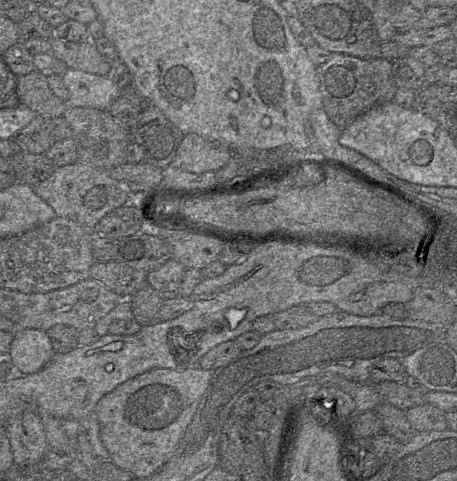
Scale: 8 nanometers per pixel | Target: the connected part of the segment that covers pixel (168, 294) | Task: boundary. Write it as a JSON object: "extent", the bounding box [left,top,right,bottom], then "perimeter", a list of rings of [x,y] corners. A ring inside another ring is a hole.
{"extent":[147,258,186,300],"perimeter":[[[172,258],[157,270],[147,273],[147,283],[160,295],[162,300],[179,296],[179,287],[186,268]]]}

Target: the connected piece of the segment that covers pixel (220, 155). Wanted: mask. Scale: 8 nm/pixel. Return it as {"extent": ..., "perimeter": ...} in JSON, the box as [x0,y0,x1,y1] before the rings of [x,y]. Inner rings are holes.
{"extent":[170,133,233,173],"perimeter":[[[185,133],[170,165],[190,173],[216,172],[233,156],[226,147],[196,133]]]}

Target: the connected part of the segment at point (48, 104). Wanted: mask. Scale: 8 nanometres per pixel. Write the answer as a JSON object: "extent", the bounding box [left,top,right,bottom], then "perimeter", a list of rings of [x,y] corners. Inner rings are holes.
{"extent":[16,70,67,119],"perimeter":[[[35,70],[27,75],[20,75],[16,96],[19,104],[31,109],[37,116],[56,119],[62,117],[67,108],[67,103],[51,90],[47,72]]]}

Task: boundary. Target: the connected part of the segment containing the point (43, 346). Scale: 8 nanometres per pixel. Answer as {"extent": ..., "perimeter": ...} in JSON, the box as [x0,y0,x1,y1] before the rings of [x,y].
{"extent":[7,329,54,375],"perimeter":[[[24,329],[13,335],[7,360],[13,374],[28,375],[44,368],[54,356],[46,331]]]}

